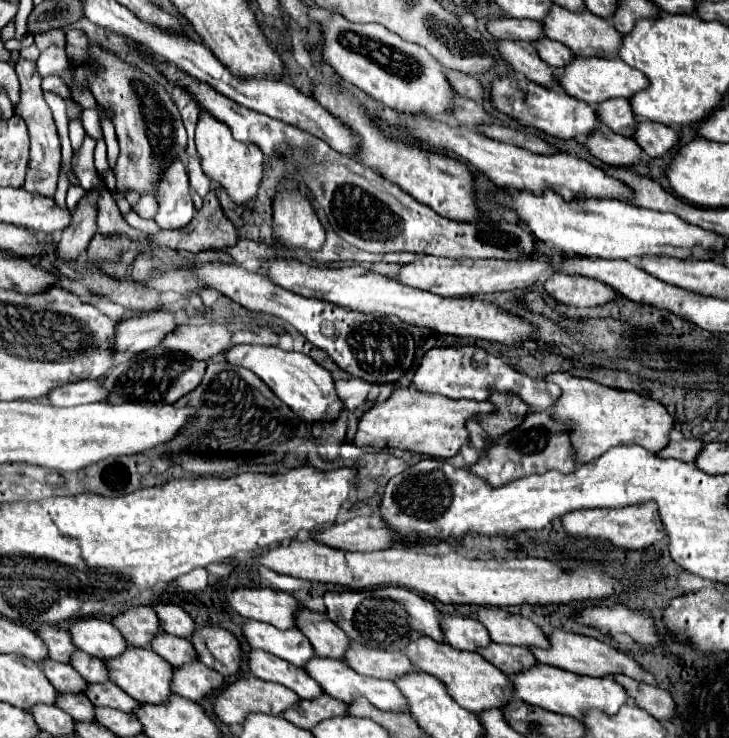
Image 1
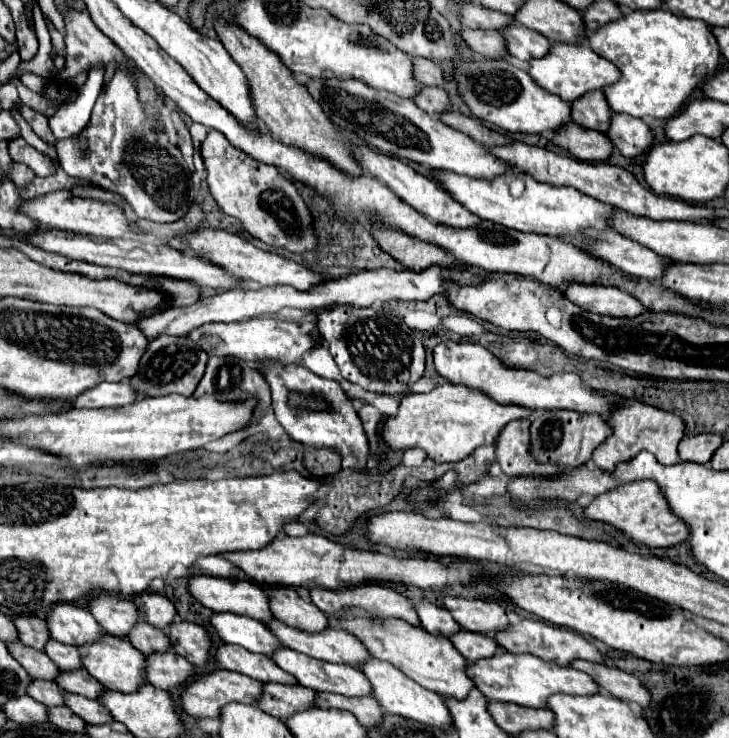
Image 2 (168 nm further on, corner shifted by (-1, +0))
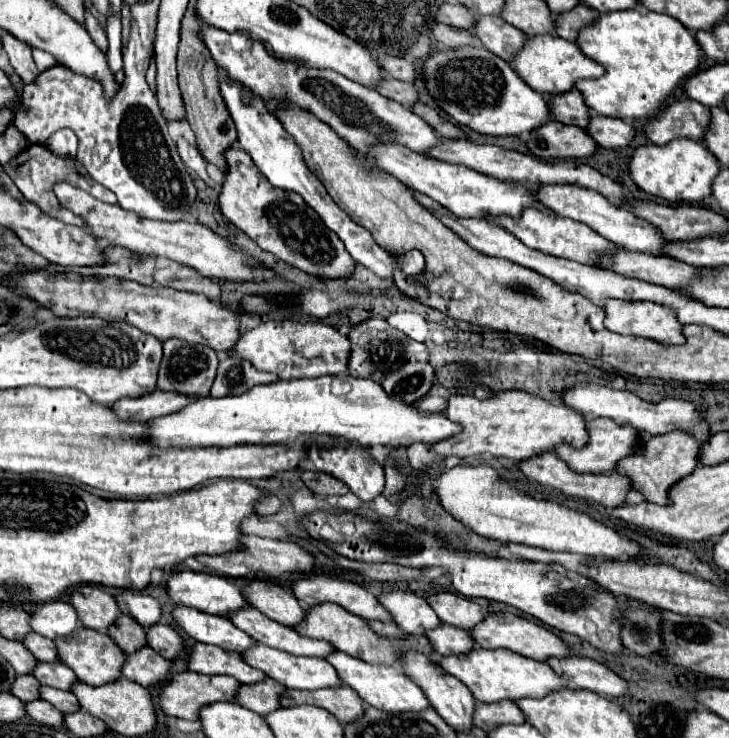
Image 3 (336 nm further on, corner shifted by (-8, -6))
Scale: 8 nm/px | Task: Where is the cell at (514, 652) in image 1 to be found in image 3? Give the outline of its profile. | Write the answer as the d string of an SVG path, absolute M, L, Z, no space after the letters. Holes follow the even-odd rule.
M441 624L435 630L429 630L429 634L425 634L435 652L439 652L441 656L459 656L459 654L469 654L475 648L475 640L467 630L461 628L453 628L449 624Z

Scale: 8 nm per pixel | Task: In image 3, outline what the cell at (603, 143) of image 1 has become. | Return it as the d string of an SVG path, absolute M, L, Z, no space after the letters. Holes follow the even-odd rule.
M557 120L521 138L537 158L589 158L597 150L597 142L583 128L565 126Z

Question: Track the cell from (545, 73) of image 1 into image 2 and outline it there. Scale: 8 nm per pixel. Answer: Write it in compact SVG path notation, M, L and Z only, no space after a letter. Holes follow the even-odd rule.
M462 28L458 30L462 42L466 42L466 46L476 52L482 54L486 58L508 58L508 50L504 48L504 38L498 30L470 30L470 28Z

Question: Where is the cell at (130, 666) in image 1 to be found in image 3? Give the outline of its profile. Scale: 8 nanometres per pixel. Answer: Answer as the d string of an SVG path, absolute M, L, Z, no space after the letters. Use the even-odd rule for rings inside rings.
M81 630L81 634L73 634L73 638L65 638L65 642L55 642L61 654L61 662L73 668L77 678L89 686L103 686L109 682L115 682L123 676L125 666L125 652L115 644L115 640L109 634L95 632L95 630Z

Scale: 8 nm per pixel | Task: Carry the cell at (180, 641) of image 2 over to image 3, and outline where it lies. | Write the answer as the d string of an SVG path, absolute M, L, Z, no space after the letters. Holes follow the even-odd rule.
M157 624L147 628L147 644L167 660L175 660L185 654L185 642L173 626Z

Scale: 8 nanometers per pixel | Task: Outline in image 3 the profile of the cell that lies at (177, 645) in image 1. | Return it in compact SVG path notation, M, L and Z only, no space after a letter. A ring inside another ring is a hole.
M123 614L119 620L117 620L117 626L113 626L113 630L109 632L111 638L117 642L117 646L121 646L121 650L125 654L133 654L135 650L141 650L145 648L145 640L147 640L147 630L137 624L131 616Z

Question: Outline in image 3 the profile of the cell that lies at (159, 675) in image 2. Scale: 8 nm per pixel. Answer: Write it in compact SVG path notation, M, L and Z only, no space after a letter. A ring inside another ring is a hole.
M141 648L135 654L127 656L125 662L125 678L151 688L169 678L171 662L157 654L153 648Z

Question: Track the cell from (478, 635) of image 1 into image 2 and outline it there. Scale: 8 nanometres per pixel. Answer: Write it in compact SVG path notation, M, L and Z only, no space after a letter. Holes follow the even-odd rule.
M418 600L418 602L414 602L414 610L418 612L420 626L426 632L432 632L432 634L438 634L438 636L452 636L454 632L460 630L456 620L442 606L436 606L428 600Z

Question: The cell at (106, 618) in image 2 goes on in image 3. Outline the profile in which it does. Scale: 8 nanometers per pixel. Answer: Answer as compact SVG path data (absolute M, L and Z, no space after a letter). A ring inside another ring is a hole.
M81 586L81 590L73 590L69 602L77 610L77 614L81 614L85 628L91 630L107 632L121 616L121 608L115 596L99 586Z

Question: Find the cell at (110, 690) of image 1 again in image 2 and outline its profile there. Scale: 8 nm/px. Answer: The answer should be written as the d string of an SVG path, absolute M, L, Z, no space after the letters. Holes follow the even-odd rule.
M78 668L74 672L58 672L58 676L54 678L54 682L66 690L66 692L74 692L74 694L82 694L86 698L94 698L100 696L102 684L98 680L94 680L92 676L88 676L88 672L84 668Z

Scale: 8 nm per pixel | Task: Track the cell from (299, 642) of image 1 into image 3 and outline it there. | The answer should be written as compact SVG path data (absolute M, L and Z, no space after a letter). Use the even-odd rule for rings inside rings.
M183 606L175 608L173 616L175 616L175 622L185 630L185 634L195 638L197 642L215 644L233 652L241 652L241 650L245 652L251 646L255 646L255 640L247 632L239 630L225 616L205 614L201 610L183 608Z

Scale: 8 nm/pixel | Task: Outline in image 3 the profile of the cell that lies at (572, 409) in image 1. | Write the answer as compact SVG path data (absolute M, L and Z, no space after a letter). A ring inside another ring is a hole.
M673 430L669 434L659 436L641 436L641 446L635 454L623 458L617 462L615 470L623 476L627 476L633 484L633 490L645 496L645 500L653 504L667 504L667 490L673 486L673 482L681 480L685 474L691 474L697 468L697 450L699 444L683 430Z

